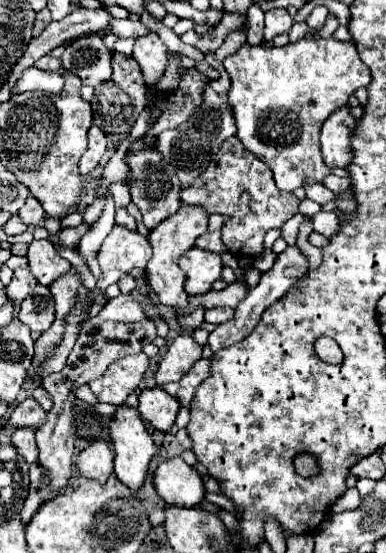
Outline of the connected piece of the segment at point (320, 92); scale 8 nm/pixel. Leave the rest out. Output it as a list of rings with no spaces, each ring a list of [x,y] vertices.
[[[334,37],[300,39],[296,43],[288,43],[282,47],[244,45],[238,53],[224,59],[224,69],[232,81],[228,99],[234,109],[238,139],[242,141],[244,149],[260,157],[260,161],[264,161],[270,167],[278,189],[294,191],[302,187],[304,179],[308,177],[322,181],[330,173],[330,169],[324,165],[322,153],[320,153],[320,141],[318,141],[320,127],[330,117],[330,113],[334,113],[338,107],[348,105],[348,97],[358,87],[366,87],[370,83],[370,69],[360,61],[356,47],[350,41],[338,41]]]

